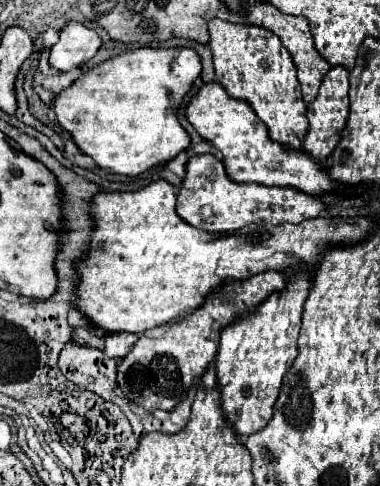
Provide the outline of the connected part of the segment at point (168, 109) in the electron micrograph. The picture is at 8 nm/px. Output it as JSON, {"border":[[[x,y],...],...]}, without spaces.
{"border":[[[153,47],[127,51],[89,69],[71,87],[63,89],[55,97],[53,111],[59,125],[71,133],[77,147],[93,157],[99,167],[117,175],[135,177],[151,167],[165,165],[177,153],[189,149],[191,137],[177,121],[171,97],[175,103],[181,103],[201,75],[201,69],[201,57],[195,49],[181,49],[179,55],[177,49]]]}

